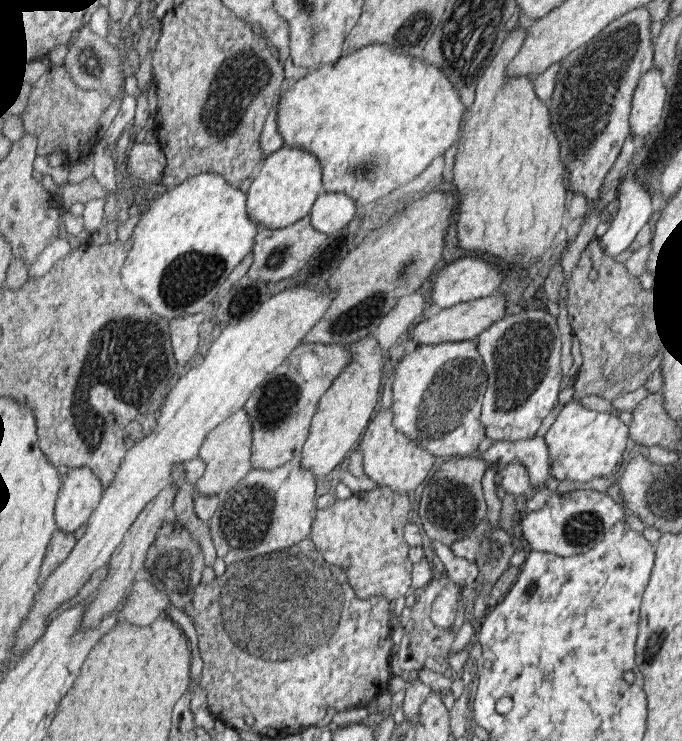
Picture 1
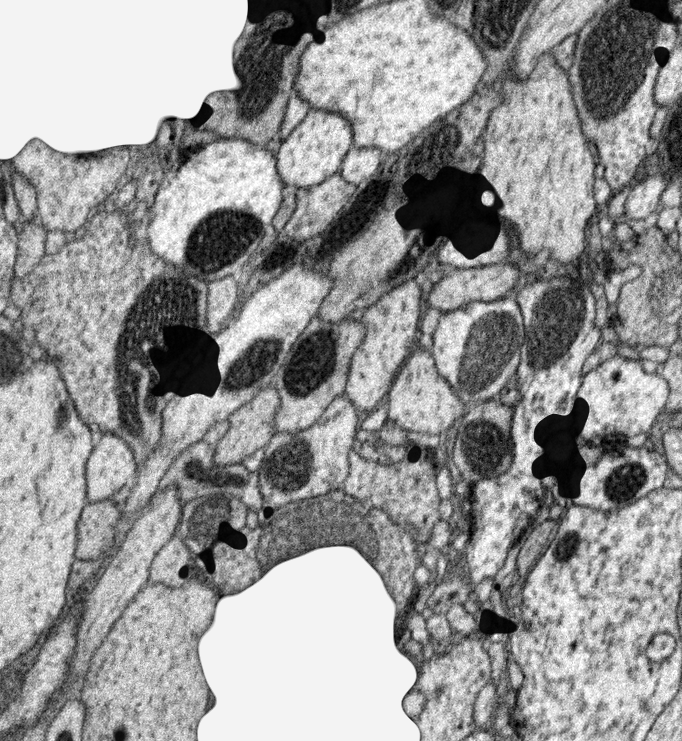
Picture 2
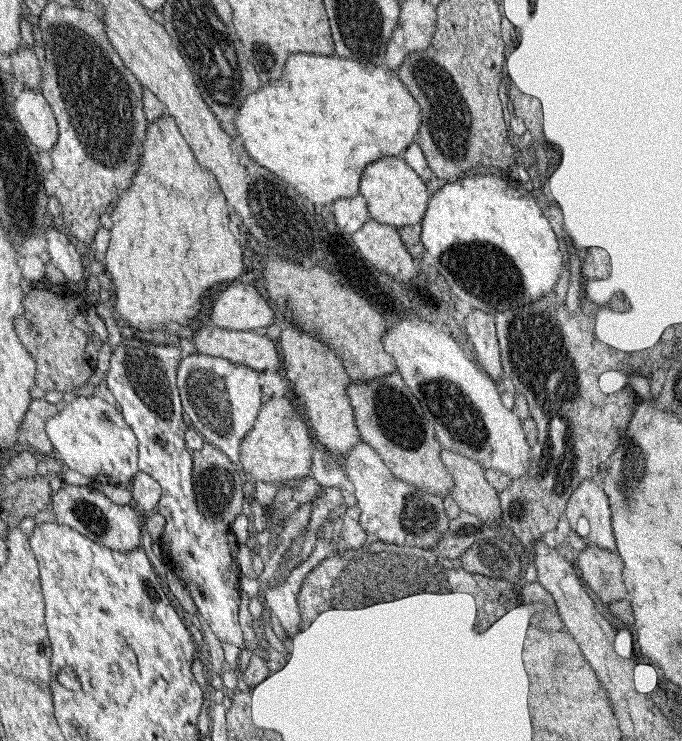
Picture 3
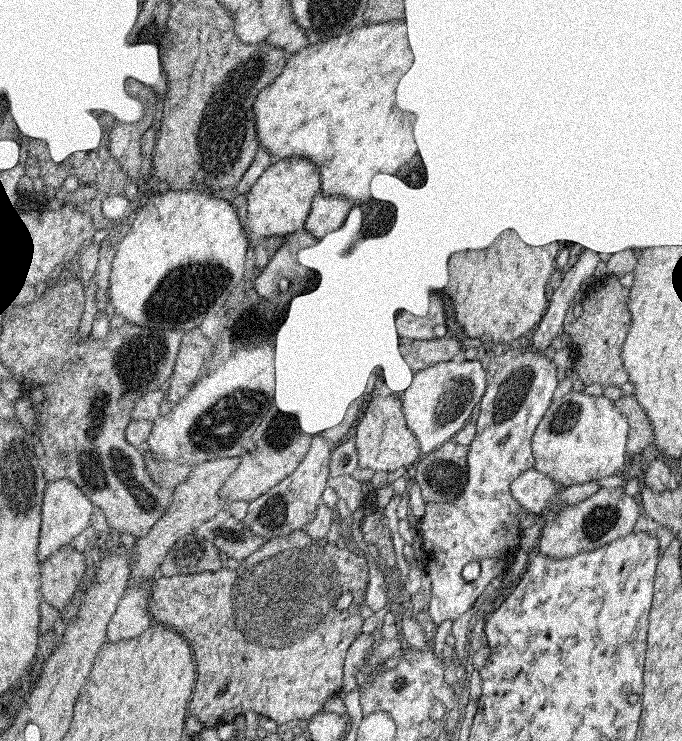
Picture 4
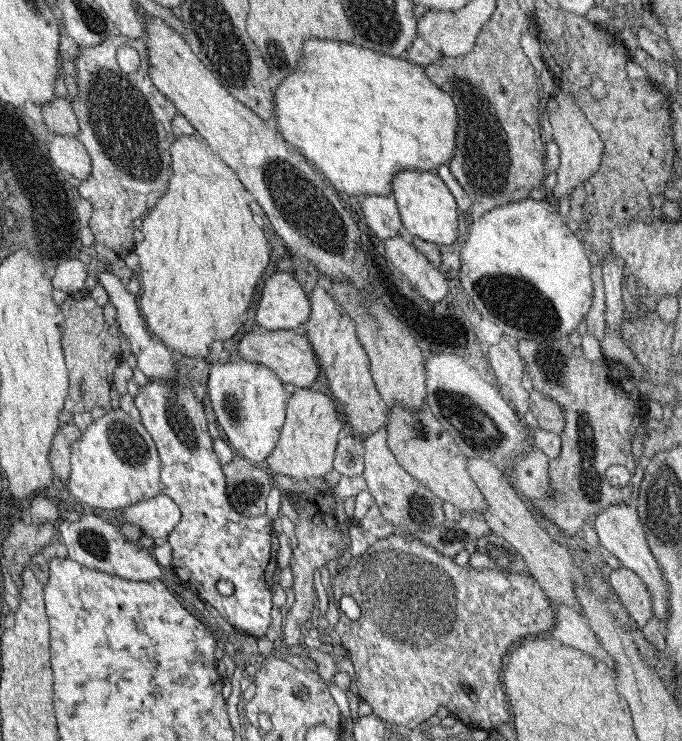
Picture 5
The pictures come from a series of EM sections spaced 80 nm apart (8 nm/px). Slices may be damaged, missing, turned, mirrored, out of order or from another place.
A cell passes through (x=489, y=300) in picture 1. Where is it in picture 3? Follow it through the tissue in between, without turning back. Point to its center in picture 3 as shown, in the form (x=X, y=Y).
(x=241, y=347)

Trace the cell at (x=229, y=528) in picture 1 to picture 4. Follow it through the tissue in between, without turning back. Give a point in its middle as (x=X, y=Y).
(x=290, y=507)

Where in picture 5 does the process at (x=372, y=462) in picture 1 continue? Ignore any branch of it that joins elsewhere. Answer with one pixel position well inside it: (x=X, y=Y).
(x=306, y=449)

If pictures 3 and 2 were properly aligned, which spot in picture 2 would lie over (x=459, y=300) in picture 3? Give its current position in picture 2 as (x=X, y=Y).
(x=244, y=268)

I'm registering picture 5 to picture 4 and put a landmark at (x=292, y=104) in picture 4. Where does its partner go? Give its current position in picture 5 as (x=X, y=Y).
(x=418, y=118)

